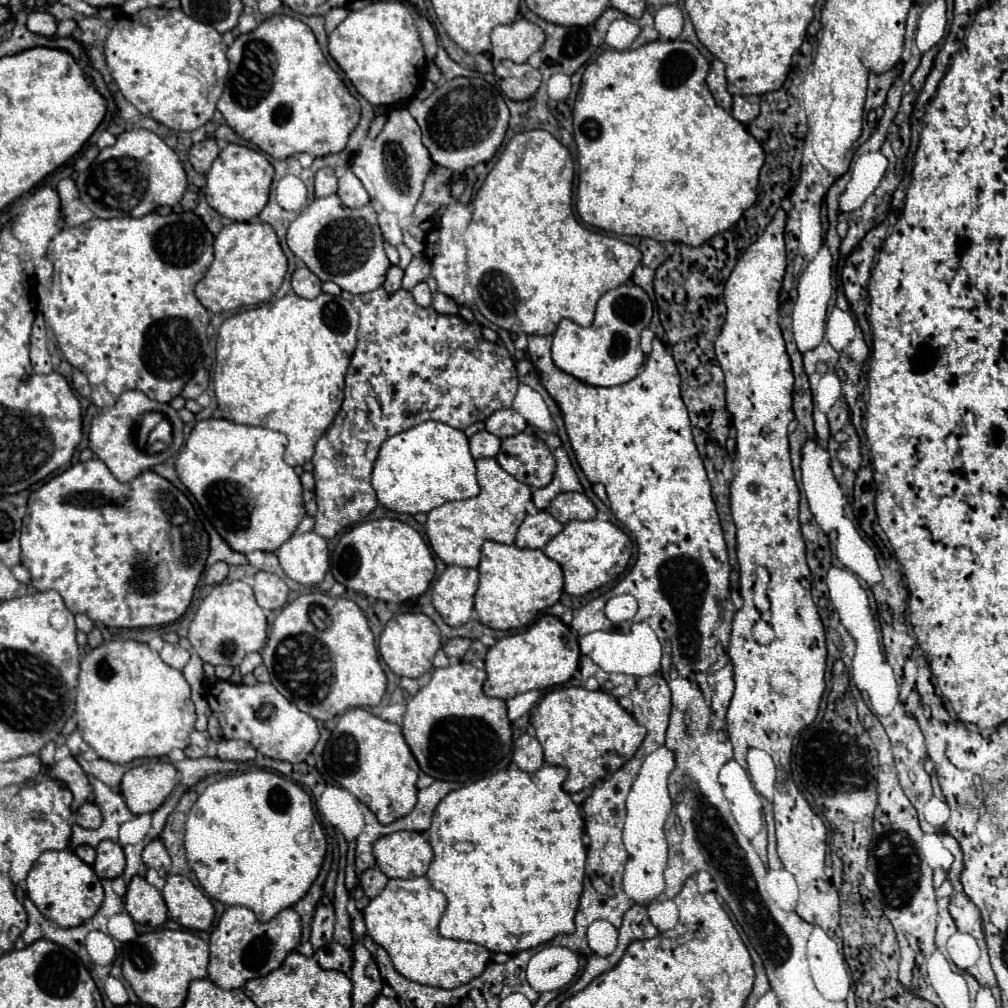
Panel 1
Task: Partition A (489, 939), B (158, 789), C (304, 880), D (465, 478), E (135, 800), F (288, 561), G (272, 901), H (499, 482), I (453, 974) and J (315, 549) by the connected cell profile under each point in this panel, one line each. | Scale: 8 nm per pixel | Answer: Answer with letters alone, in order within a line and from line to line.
A
B E
C G
D
F J
H
I

